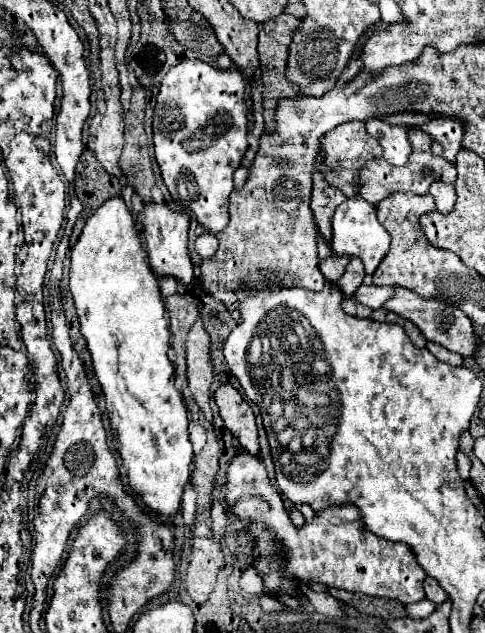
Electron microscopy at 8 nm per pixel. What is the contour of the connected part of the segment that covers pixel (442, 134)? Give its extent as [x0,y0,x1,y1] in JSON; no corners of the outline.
[408,117,464,163]

